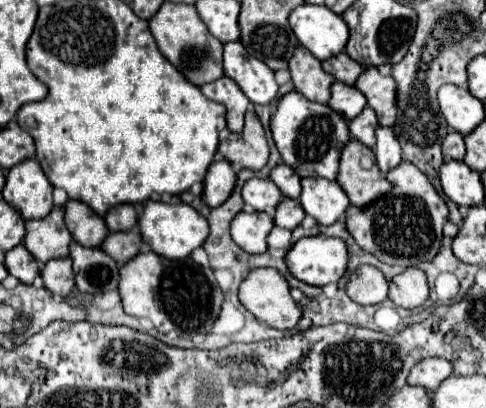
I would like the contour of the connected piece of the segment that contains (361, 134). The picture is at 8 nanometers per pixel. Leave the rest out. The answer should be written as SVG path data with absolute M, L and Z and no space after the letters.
M364 108L354 120L348 122L352 138L360 140L368 148L374 148L374 144L376 144L376 138L374 138L376 126L378 126L378 120L376 120L376 114L372 108Z

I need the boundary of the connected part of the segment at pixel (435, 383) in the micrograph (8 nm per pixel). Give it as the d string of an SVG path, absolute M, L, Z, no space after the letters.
M424 358L410 370L408 384L436 390L448 376L452 376L452 370L452 362L446 358Z

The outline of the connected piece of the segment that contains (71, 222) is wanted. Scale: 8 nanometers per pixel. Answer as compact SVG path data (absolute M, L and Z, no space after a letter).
M68 200L64 204L64 222L74 242L84 246L100 246L104 236L108 236L108 228L100 216L92 212L80 200Z

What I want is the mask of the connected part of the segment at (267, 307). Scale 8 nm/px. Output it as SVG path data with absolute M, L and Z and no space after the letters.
M256 268L252 270L240 284L238 290L238 298L242 302L242 306L260 322L268 324L270 328L276 330L290 330L296 326L296 322L302 316L302 310L298 308L298 304L290 298L290 288L288 282L284 280L284 276L274 270L274 268Z

